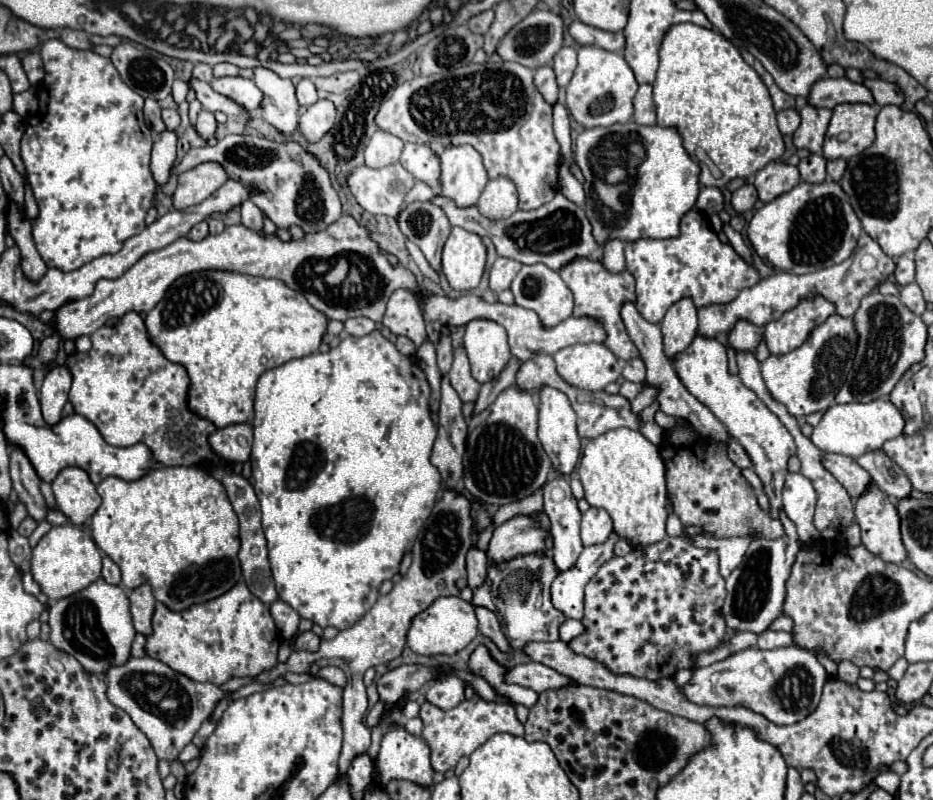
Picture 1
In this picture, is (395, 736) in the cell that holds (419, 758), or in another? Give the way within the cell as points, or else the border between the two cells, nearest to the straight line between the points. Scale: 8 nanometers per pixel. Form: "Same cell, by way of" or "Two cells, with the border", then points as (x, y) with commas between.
Same cell, by way of (418, 754), (407, 759), (393, 751)

